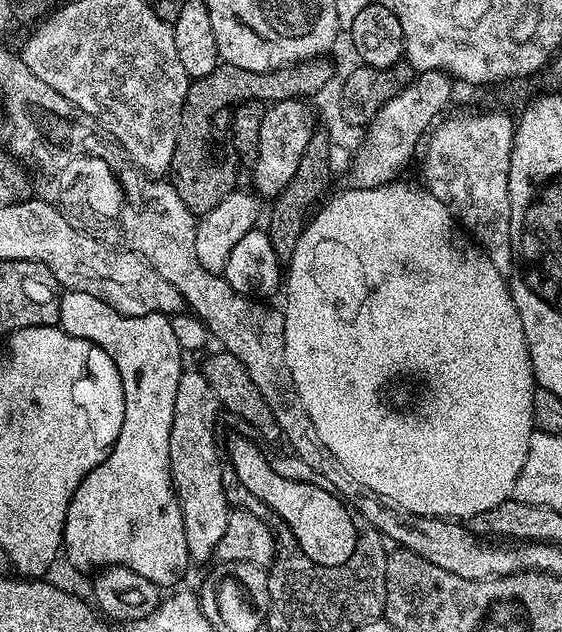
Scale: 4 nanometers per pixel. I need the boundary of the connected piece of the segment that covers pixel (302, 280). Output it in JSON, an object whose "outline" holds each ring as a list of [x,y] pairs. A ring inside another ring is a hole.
{"outline":[[[402,183],[381,184],[379,188],[347,187],[346,192],[340,193],[339,196],[332,197],[333,195],[331,195],[311,215],[306,229],[302,231],[296,242],[296,250],[288,258],[288,267],[284,272],[284,296],[286,292],[284,358],[288,362],[288,370],[295,382],[296,394],[300,394],[300,402],[304,402],[304,410],[308,410],[308,418],[312,418],[312,426],[316,426],[316,434],[320,434],[320,442],[324,442],[324,446],[328,446],[328,450],[332,450],[332,454],[336,454],[336,458],[340,458],[340,462],[344,462],[344,468],[348,470],[348,474],[352,474],[352,478],[356,478],[356,482],[360,482],[369,492],[374,492],[393,507],[409,514],[411,517],[457,518],[459,521],[466,522],[469,521],[470,517],[476,514],[484,514],[484,510],[492,510],[492,506],[500,506],[500,502],[513,497],[516,478],[520,478],[520,470],[524,470],[524,458],[528,458],[530,438],[536,431],[534,419],[532,418],[532,398],[534,397],[536,381],[534,371],[530,365],[530,351],[524,338],[524,326],[520,322],[520,314],[514,305],[507,277],[502,276],[500,270],[496,270],[496,266],[492,266],[492,262],[482,253],[482,249],[459,227],[453,212],[448,210],[448,206],[444,206],[444,202],[440,202],[440,198],[436,198],[425,187],[419,186],[417,188],[414,184]]]}

